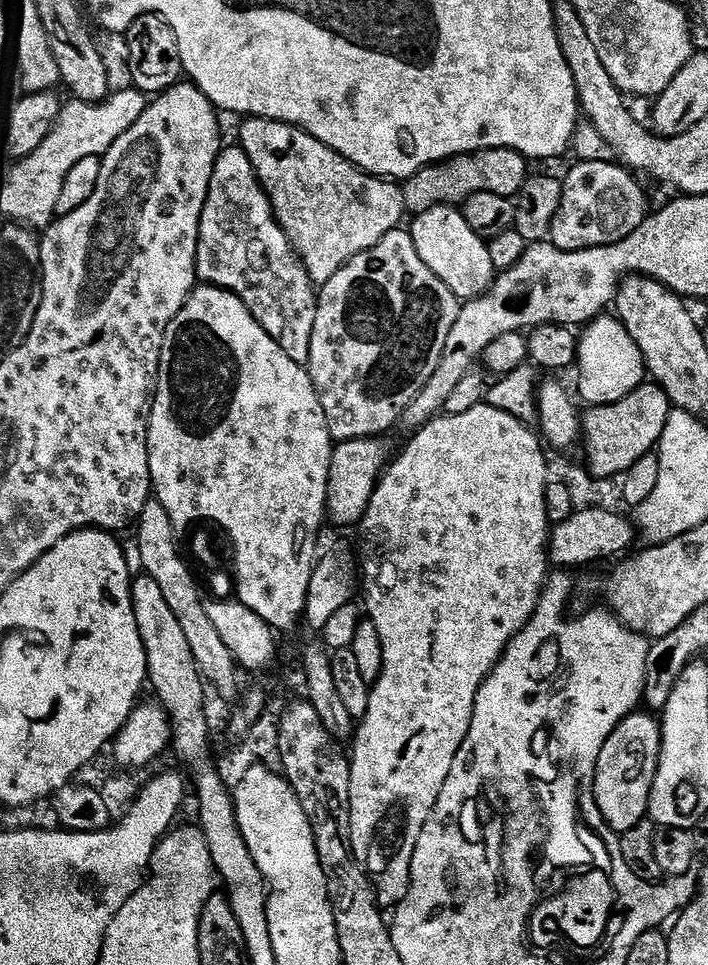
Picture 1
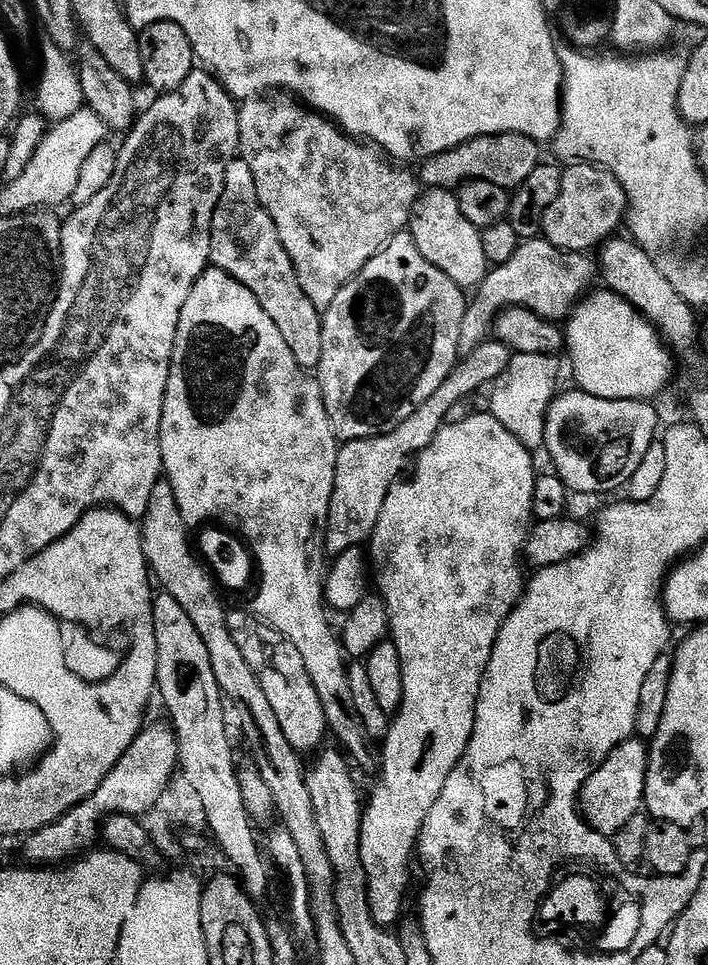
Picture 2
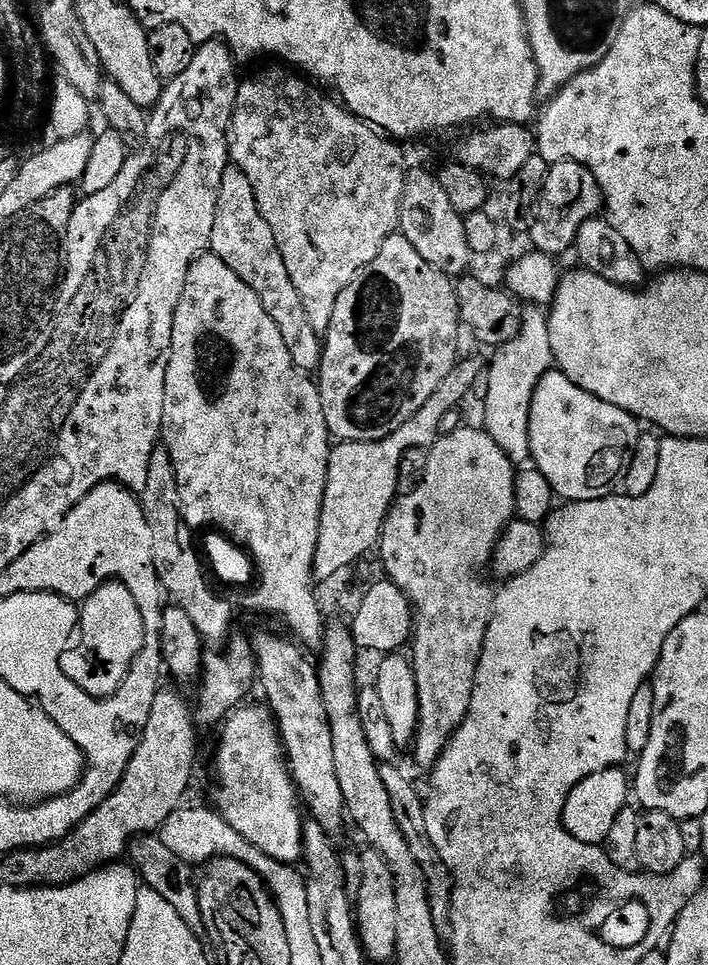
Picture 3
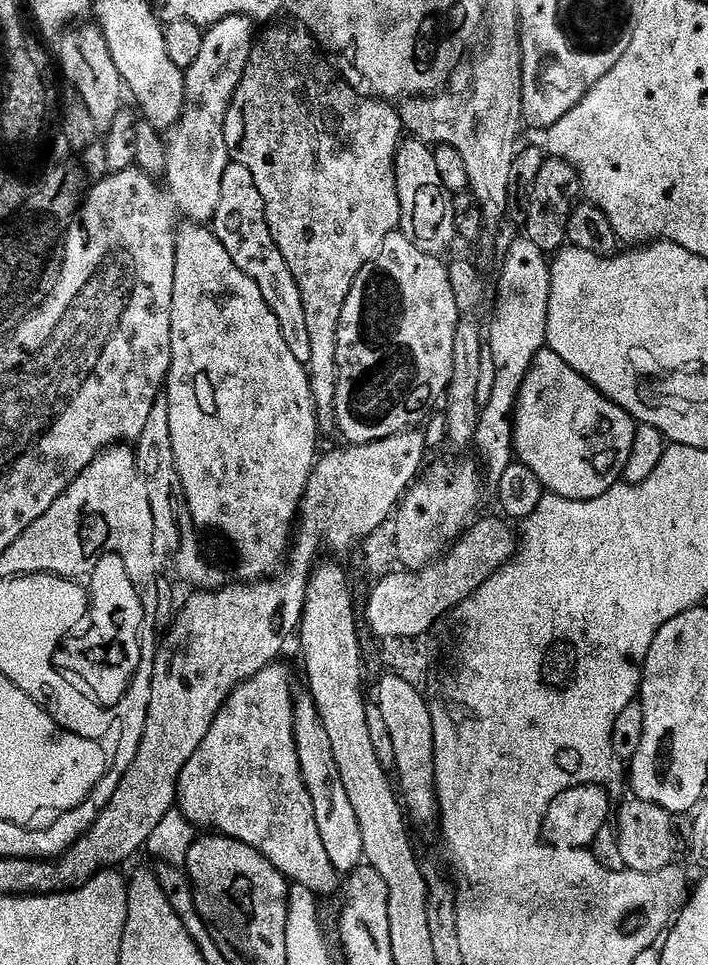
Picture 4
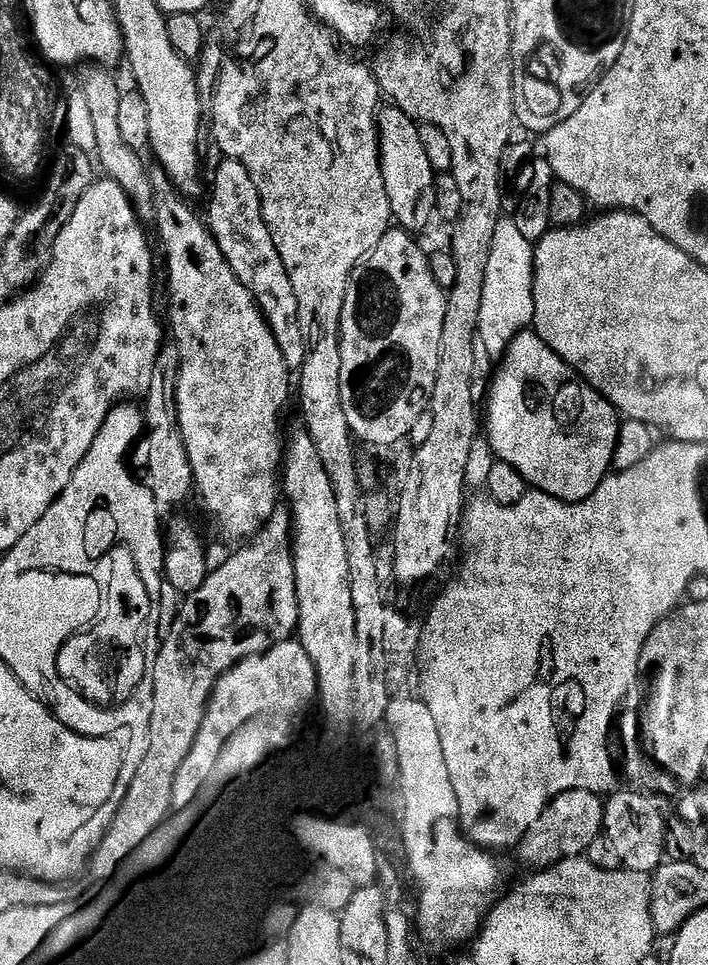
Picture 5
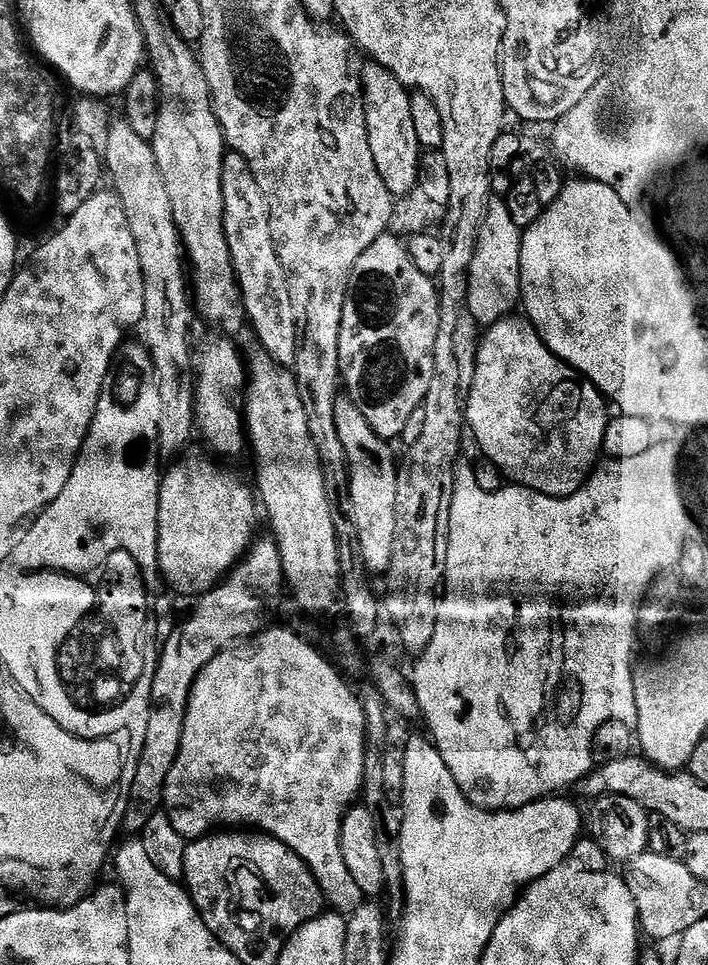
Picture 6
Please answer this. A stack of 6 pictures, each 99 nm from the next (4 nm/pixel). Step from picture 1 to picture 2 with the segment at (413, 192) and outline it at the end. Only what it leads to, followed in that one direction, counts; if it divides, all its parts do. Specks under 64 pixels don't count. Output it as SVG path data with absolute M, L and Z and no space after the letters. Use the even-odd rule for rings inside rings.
M516 132L497 136L479 136L423 161L419 165L418 180L425 189L456 190L468 180L481 180L494 182L494 186L515 190L533 173L534 168L542 163L540 148L541 145L537 141L519 136Z

